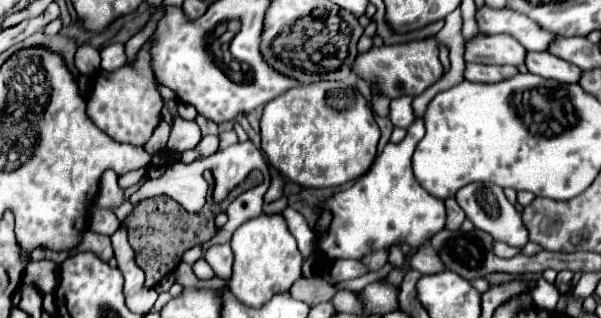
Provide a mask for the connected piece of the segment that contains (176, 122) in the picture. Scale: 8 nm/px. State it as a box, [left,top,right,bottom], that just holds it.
[164,100,202,152]

